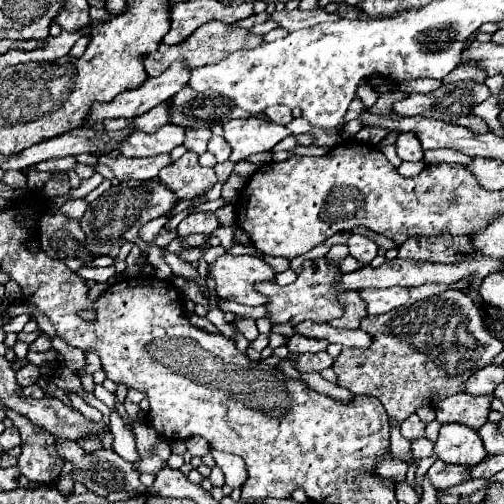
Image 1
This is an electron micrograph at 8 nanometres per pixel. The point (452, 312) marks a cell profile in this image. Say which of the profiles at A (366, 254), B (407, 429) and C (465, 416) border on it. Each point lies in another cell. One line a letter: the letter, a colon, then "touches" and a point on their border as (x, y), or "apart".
A: apart
B: touches (406, 418)
C: touches (447, 396)

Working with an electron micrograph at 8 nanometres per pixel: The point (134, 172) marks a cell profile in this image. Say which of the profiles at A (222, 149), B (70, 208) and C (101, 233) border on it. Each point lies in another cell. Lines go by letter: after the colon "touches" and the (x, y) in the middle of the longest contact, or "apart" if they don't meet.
A: apart
B: apart
C: touches (138, 181)

